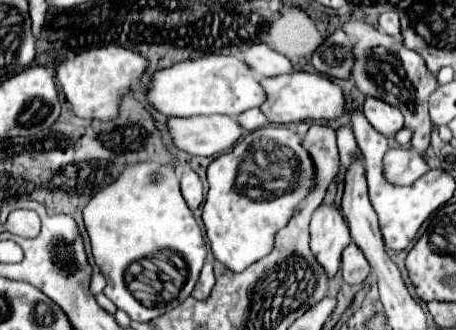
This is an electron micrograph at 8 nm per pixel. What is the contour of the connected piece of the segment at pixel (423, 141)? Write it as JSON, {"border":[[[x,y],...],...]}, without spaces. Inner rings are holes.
{"border":[[[351,19],[343,25],[343,31],[353,37],[353,69],[351,79],[355,87],[369,97],[377,97],[381,101],[389,101],[389,105],[397,105],[405,117],[405,127],[413,133],[411,149],[425,157],[427,147],[431,145],[431,119],[427,113],[427,99],[437,89],[437,79],[425,67],[425,61],[415,51],[407,49],[403,41],[397,41],[373,25],[365,21]]]}

